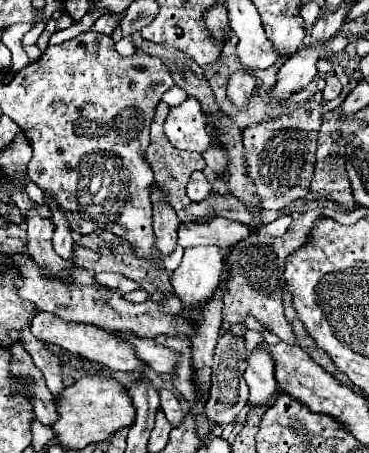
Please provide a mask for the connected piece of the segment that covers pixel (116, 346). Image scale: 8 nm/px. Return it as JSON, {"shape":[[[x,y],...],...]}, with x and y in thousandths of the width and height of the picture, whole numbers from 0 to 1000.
{"shape":[[[103,689],[87,706],[81,728],[103,751],[130,755],[130,759],[157,759],[163,768],[173,768],[195,781],[211,781],[222,790],[238,790],[249,799],[282,804],[298,817],[347,817],[347,821],[374,817],[374,821],[385,821],[396,812],[396,804],[385,804],[374,795],[374,786],[363,786],[363,768],[352,768],[352,759],[341,759],[341,751],[325,751],[309,733],[287,733],[287,728],[276,728],[266,720],[249,720],[249,715],[179,711],[157,698],[136,698],[130,689]]]}

